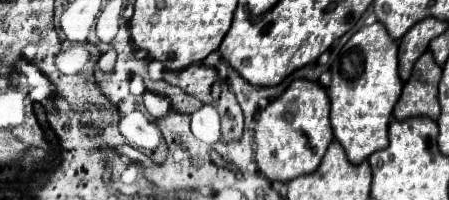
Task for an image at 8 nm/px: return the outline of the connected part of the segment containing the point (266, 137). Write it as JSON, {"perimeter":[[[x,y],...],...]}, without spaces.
{"perimeter":[[[309,79],[291,81],[283,95],[261,109],[253,127],[253,139],[257,167],[269,181],[287,183],[299,175],[313,173],[333,141],[329,125],[329,95],[325,87]]]}

